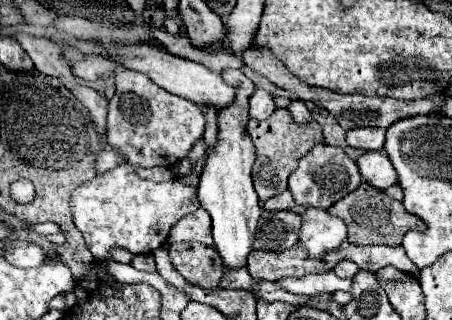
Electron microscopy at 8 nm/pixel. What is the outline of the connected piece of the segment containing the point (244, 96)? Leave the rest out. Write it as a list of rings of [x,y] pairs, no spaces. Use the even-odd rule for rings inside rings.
[[[227,69],[223,71],[225,81],[237,89],[237,97],[229,109],[219,111],[219,141],[213,149],[213,153],[207,157],[201,181],[199,181],[199,201],[201,207],[211,215],[213,221],[213,241],[215,249],[223,259],[223,267],[227,271],[237,271],[241,267],[247,267],[247,257],[255,251],[255,231],[257,221],[261,215],[259,197],[253,189],[251,181],[251,165],[255,161],[253,143],[247,135],[245,127],[249,121],[249,97],[255,91],[255,85],[251,79],[243,75],[241,69]]]

